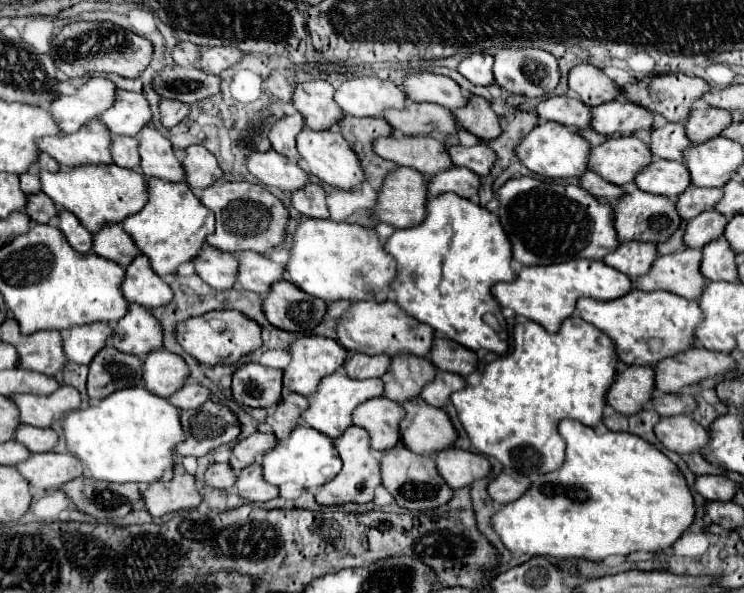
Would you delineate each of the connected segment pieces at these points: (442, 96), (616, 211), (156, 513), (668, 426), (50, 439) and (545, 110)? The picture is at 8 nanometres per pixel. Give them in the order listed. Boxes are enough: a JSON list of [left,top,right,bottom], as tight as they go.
[[403,71,469,111],[613,183,681,243],[141,463,201,517],[653,415,709,455],[13,423,57,453],[537,95,591,127]]

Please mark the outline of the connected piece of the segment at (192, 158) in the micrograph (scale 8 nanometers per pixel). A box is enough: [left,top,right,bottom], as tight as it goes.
[181,145,223,189]

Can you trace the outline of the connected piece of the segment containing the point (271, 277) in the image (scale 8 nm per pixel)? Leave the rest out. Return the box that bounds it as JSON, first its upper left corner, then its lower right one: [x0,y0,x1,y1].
[235,251,283,295]

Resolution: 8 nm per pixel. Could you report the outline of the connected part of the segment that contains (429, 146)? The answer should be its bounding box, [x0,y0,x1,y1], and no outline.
[373,135,453,177]

